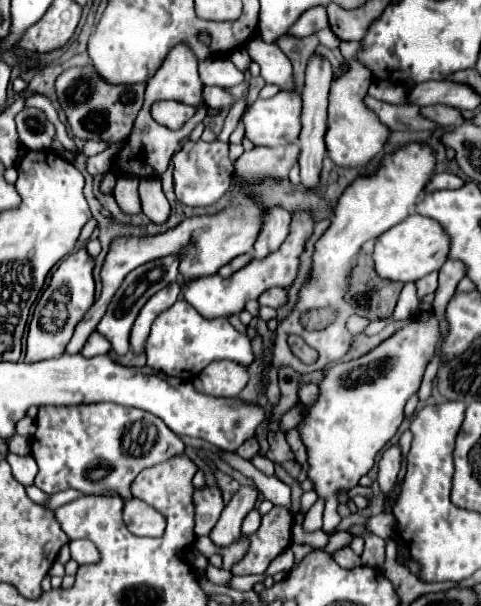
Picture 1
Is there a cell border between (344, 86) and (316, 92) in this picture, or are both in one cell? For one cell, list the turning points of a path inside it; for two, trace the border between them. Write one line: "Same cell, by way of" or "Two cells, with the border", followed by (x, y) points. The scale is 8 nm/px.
Two cells, with the border (327, 157), (325, 143), (325, 135), (327, 130), (326, 120), (327, 109), (329, 106), (329, 91), (333, 81)

